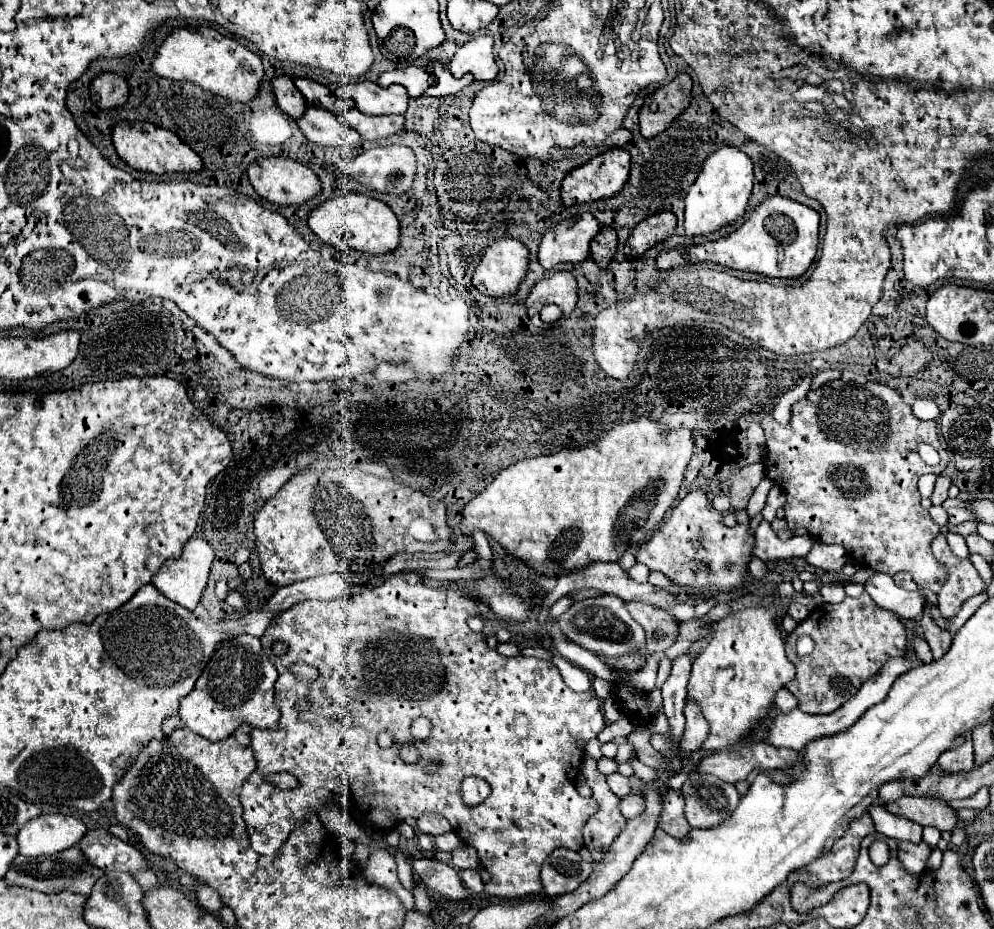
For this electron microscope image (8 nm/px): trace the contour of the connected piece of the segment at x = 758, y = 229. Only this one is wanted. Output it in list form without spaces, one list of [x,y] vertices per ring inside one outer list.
[[[783,196],[767,198],[749,218],[737,228],[727,240],[705,242],[697,250],[675,248],[661,252],[657,258],[659,270],[679,268],[687,262],[715,262],[731,270],[755,272],[767,278],[799,278],[803,276],[811,262],[815,260],[819,244],[819,214],[799,202],[793,202]]]

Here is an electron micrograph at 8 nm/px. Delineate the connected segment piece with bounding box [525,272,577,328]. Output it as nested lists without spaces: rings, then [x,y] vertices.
[[[555,272],[549,278],[537,282],[527,298],[527,314],[535,326],[543,326],[539,310],[543,304],[557,304],[563,308],[563,318],[567,318],[577,304],[577,280],[571,272]]]

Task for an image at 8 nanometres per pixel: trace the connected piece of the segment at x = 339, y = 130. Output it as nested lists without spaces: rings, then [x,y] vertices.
[[[309,106],[307,112],[297,120],[297,126],[313,144],[319,146],[351,146],[361,140],[357,130],[339,122],[339,118],[327,110]]]

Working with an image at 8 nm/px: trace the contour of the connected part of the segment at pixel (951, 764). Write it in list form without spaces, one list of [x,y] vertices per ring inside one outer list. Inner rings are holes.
[[[969,736],[965,738],[965,744],[959,746],[959,748],[951,748],[947,750],[945,754],[939,756],[937,760],[937,766],[941,770],[945,770],[947,774],[957,774],[957,772],[969,772],[975,762],[973,762],[973,746],[971,746],[971,740]]]

